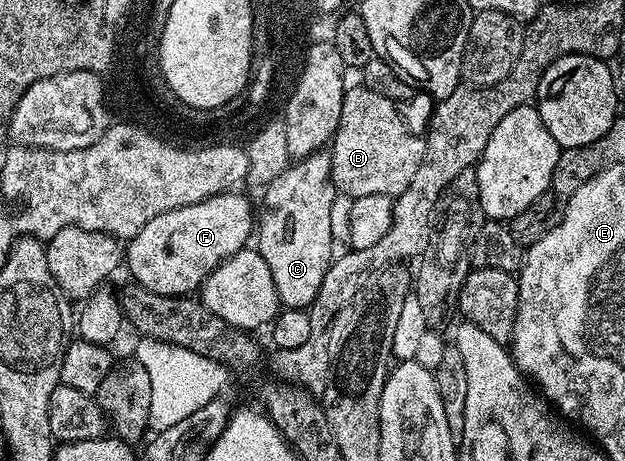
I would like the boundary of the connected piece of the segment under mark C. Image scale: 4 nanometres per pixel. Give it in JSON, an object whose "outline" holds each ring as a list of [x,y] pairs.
{"outline":[[[322,148],[308,154],[306,158],[296,159],[285,169],[283,176],[275,176],[275,180],[264,187],[263,194],[265,203],[259,206],[259,221],[255,226],[255,249],[263,256],[263,260],[267,260],[267,268],[271,268],[271,280],[275,280],[275,290],[282,307],[286,310],[306,309],[315,300],[315,296],[319,296],[323,276],[327,276],[335,257],[331,204],[337,199],[338,193],[331,176],[329,150]]]}

